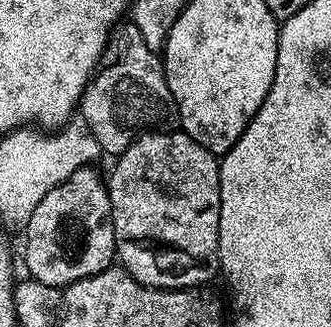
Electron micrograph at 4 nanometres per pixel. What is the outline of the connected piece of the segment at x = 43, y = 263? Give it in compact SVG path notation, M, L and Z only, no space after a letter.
M84 167L73 171L65 183L53 187L37 207L33 207L33 215L28 219L27 246L23 249L23 261L32 278L46 285L72 285L86 277L97 275L101 271L112 268L115 256L115 232L111 222L111 194L106 180L99 178L95 167Z

